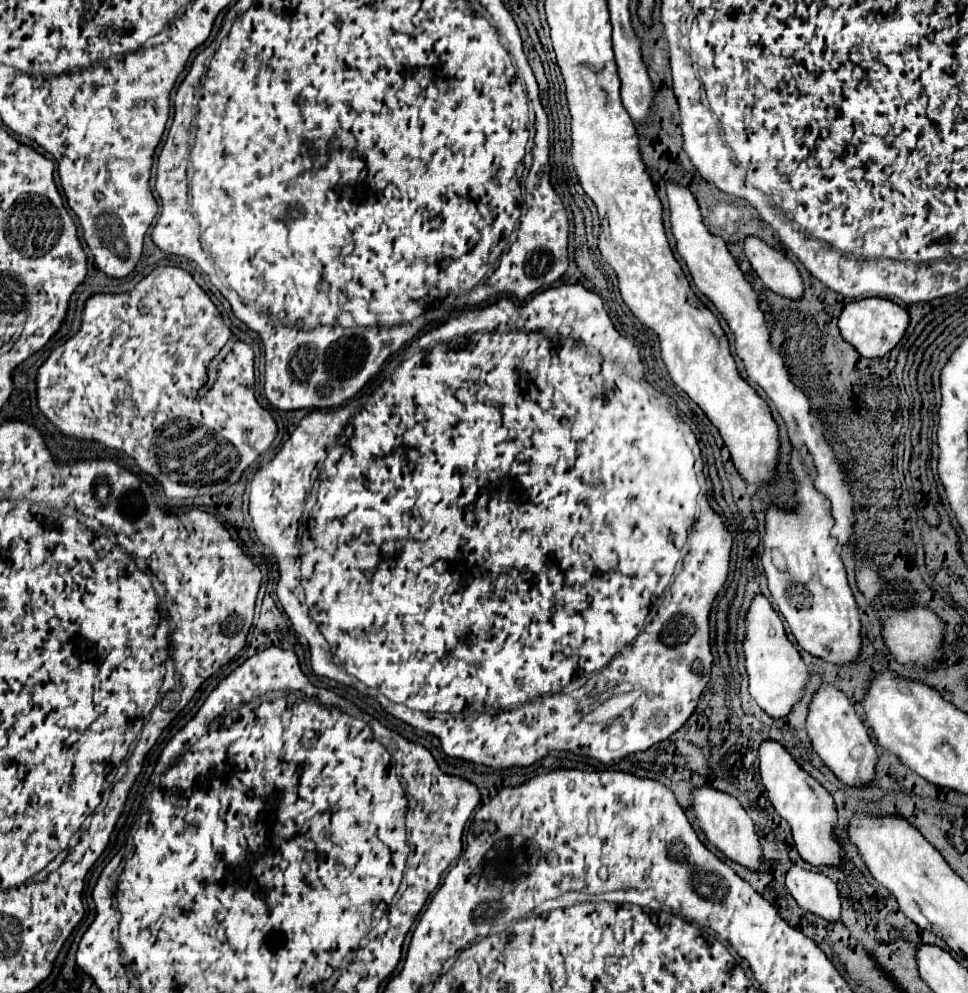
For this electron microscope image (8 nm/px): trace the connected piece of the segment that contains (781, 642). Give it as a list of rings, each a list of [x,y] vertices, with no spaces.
[[[763,594],[755,596],[751,610],[747,614],[747,636],[743,648],[751,698],[771,718],[775,720],[785,718],[805,694],[805,686],[809,682],[809,668],[803,664],[797,648],[785,636],[781,618],[777,616],[777,612],[771,608],[769,600]]]

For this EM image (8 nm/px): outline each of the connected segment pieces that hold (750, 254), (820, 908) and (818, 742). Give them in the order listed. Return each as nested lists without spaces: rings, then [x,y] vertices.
[[[749,236],[745,238],[745,254],[765,288],[783,298],[801,300],[805,292],[801,274],[783,252],[767,246],[763,240],[755,236]]]
[[[797,864],[791,866],[787,872],[785,880],[789,894],[795,898],[795,902],[827,920],[827,922],[839,922],[841,920],[841,900],[839,900],[839,890],[835,882],[831,882],[827,876],[811,870],[803,870]]]
[[[823,684],[809,706],[807,732],[813,742],[813,750],[819,754],[821,762],[847,786],[865,786],[875,780],[877,774],[877,752],[871,742],[865,724],[855,714],[847,696],[837,688]]]

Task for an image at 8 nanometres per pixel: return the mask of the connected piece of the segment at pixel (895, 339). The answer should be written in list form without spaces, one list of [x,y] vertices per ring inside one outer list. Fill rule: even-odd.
[[[863,298],[845,306],[839,318],[839,330],[843,338],[855,346],[855,350],[865,358],[883,358],[887,356],[903,338],[909,326],[909,314],[899,304],[887,298]]]

